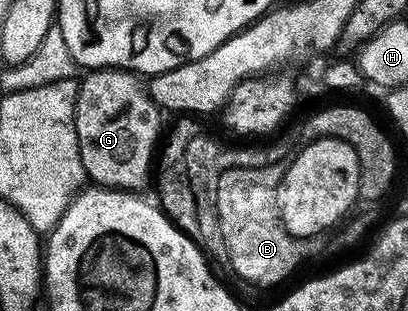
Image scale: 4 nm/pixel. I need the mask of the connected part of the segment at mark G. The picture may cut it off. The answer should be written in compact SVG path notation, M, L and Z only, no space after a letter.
M106 68L90 70L84 76L77 87L77 115L73 119L86 179L113 190L144 191L155 166L162 111L149 97L146 83L132 70Z

